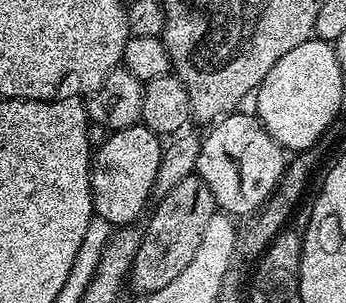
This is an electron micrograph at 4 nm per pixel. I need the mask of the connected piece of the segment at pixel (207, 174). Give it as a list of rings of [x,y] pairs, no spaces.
[[[233,111],[219,123],[213,124],[208,134],[203,134],[200,142],[200,154],[196,160],[196,173],[210,187],[217,206],[225,214],[237,215],[236,213],[255,214],[263,206],[264,202],[272,196],[276,185],[280,182],[280,176],[284,173],[286,164],[285,150],[280,144],[265,131],[260,123],[260,118],[251,112],[240,113]]]

